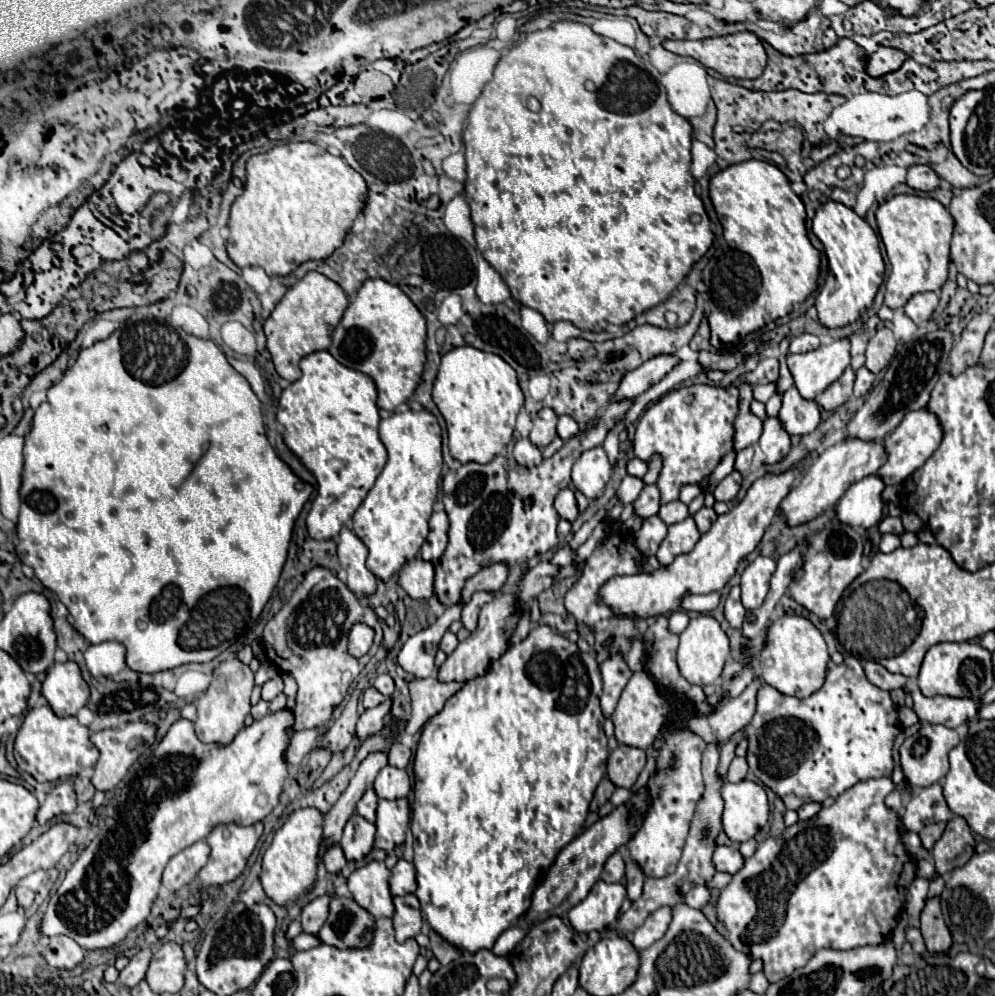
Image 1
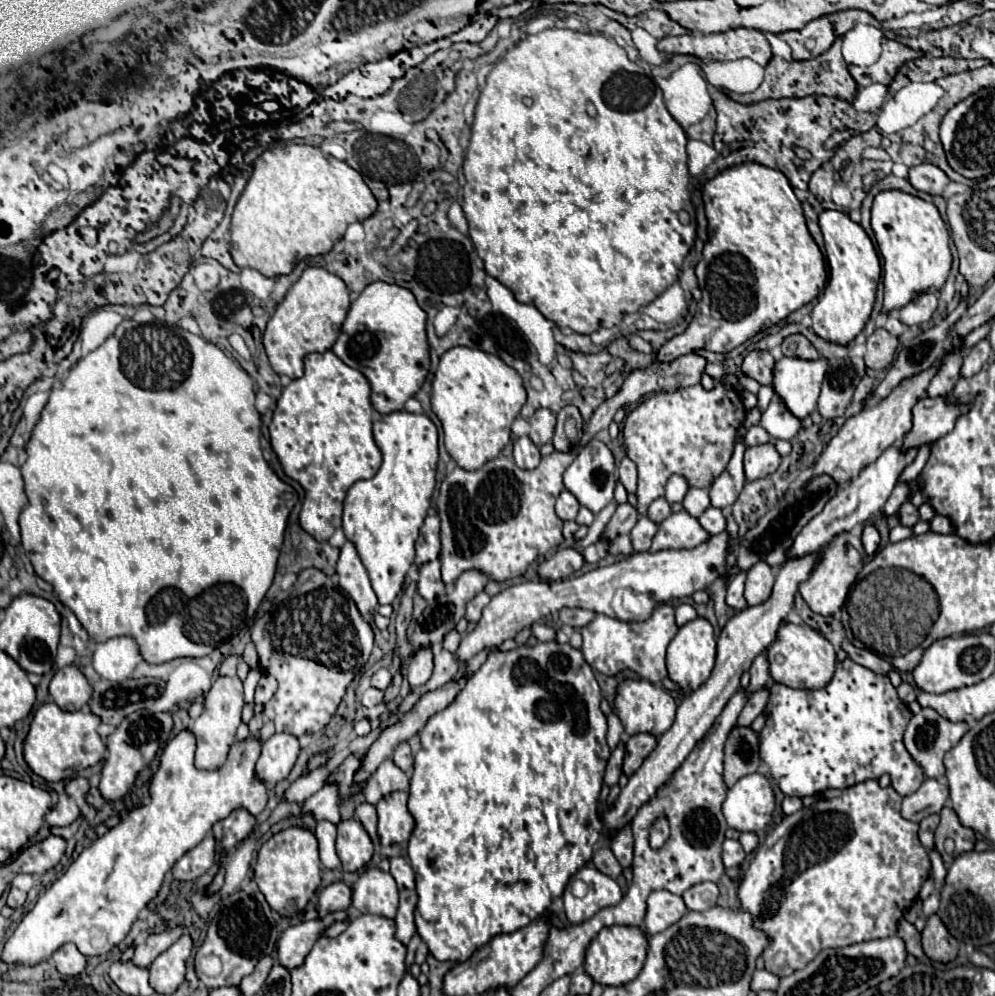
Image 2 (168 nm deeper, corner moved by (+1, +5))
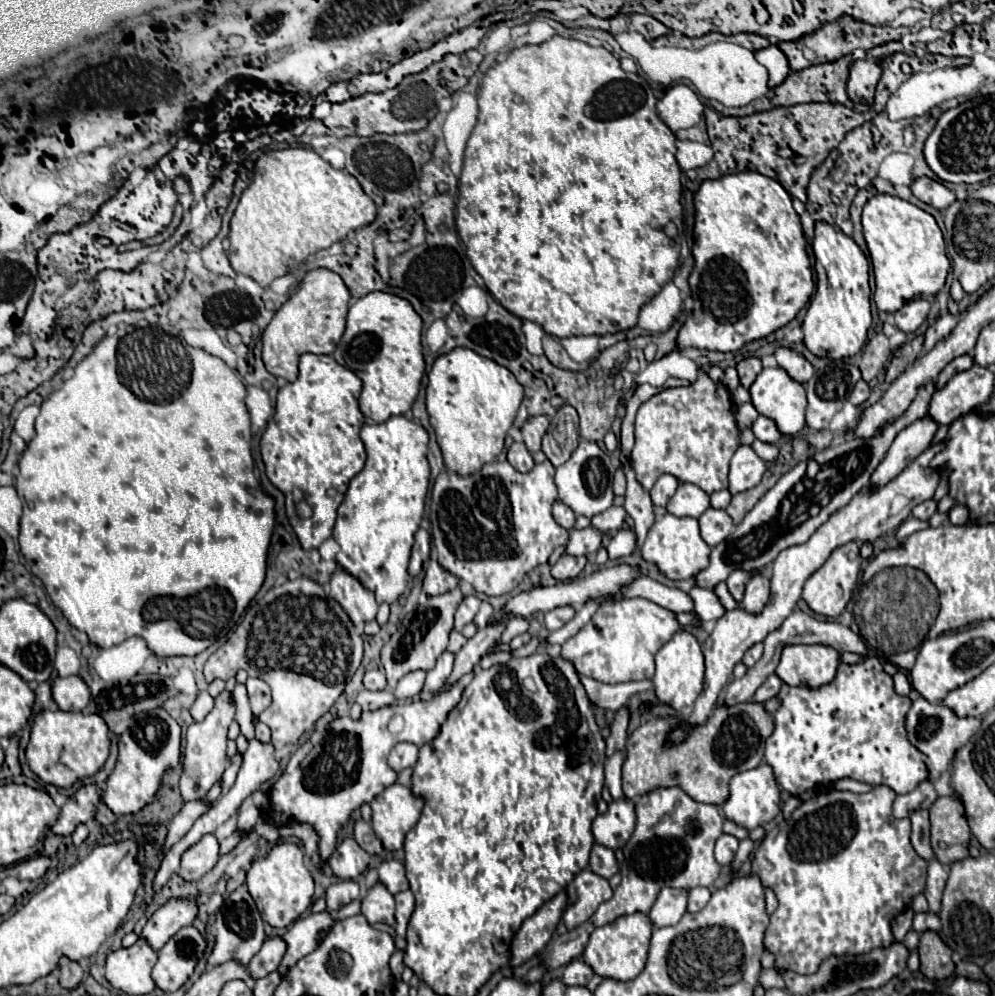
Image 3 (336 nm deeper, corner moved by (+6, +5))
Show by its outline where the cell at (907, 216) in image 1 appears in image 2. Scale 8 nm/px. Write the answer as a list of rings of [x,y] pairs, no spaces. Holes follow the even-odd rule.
[[[901,190],[879,192],[871,206],[871,228],[883,256],[885,312],[903,308],[921,292],[937,292],[943,288],[951,272],[953,258],[949,248],[949,230],[931,202],[925,202]]]

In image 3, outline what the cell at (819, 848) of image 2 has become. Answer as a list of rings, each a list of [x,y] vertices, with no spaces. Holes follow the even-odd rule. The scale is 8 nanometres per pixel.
[[[876,786],[868,794],[830,790],[802,802],[790,820],[780,822],[760,842],[752,858],[752,874],[762,880],[778,898],[778,908],[770,916],[764,948],[774,954],[780,972],[794,970],[812,974],[818,962],[830,954],[864,954],[878,946],[894,942],[890,930],[890,910],[902,912],[912,896],[924,890],[928,862],[922,860],[910,844],[910,820],[892,816],[896,792],[888,786]]]

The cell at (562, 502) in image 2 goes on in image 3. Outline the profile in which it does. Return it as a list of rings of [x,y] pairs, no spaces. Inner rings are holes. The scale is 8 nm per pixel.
[[[556,500],[554,502],[554,510],[552,510],[552,514],[554,514],[554,518],[556,518],[556,522],[560,524],[560,526],[564,526],[566,530],[570,530],[572,526],[574,526],[574,520],[576,520],[576,516],[574,516],[574,512],[564,504],[564,502],[560,502],[560,500]]]

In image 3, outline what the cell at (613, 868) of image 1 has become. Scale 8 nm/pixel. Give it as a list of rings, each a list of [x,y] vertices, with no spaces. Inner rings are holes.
[[[594,844],[592,852],[590,852],[590,870],[594,870],[602,878],[614,876],[618,872],[618,864],[616,864],[614,852],[604,848],[604,846],[600,846],[600,844]]]

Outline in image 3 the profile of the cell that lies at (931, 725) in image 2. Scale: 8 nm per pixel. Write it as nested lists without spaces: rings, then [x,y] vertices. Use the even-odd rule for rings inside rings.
[[[924,698],[912,702],[910,712],[906,714],[906,732],[912,746],[916,746],[922,754],[926,754],[926,766],[930,774],[930,782],[936,782],[942,772],[950,768],[950,758],[954,758],[954,750],[962,748],[974,730],[978,730],[978,718],[958,718],[950,708],[942,704],[930,704]]]

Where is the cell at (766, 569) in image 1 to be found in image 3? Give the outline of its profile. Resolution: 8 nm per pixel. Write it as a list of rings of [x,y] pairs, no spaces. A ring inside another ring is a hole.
[[[756,574],[746,584],[742,608],[750,612],[760,612],[762,606],[766,606],[768,596],[770,596],[770,580],[764,574]]]

